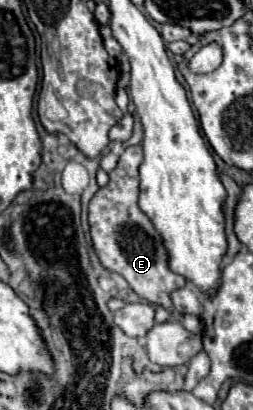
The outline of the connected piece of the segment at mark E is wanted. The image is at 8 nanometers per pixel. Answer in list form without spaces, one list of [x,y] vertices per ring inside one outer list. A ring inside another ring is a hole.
[[[126,147],[118,159],[116,169],[110,173],[110,183],[90,199],[90,235],[92,247],[104,269],[122,275],[134,293],[148,303],[164,307],[174,321],[182,321],[170,301],[170,291],[186,285],[186,279],[176,275],[168,267],[168,255],[162,243],[162,237],[150,223],[150,219],[138,207],[138,167],[142,163],[142,147]]]

